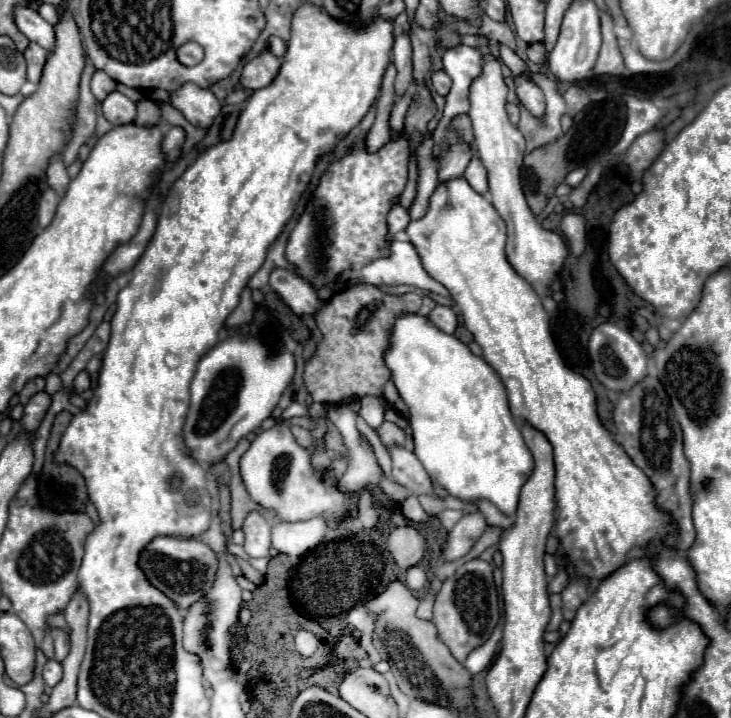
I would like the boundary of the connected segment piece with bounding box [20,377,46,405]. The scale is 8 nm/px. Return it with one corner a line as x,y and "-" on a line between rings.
42,377
32,379
32,381
30,381
22,391
20,391
20,403
22,403
22,405
26,405
26,403
30,401
30,397
32,397
32,395
36,395
36,393
44,391
44,385
46,385
46,379
42,379

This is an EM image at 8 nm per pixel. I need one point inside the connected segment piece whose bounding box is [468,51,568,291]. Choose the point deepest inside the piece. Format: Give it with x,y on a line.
537,254

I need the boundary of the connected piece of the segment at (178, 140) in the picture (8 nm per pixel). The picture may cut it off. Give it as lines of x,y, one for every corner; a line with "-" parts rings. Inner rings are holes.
170,127
166,131
164,141
162,141
162,151
166,153
166,157
168,157
170,163
178,157
182,143
184,143
184,129
182,127

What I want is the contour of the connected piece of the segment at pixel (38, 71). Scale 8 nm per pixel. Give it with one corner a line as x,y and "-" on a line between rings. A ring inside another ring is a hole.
38,43
28,45
28,49
24,51
24,57
26,57
26,63
28,63
28,81
32,81
32,83
40,81
46,55
48,55
48,51
42,49

